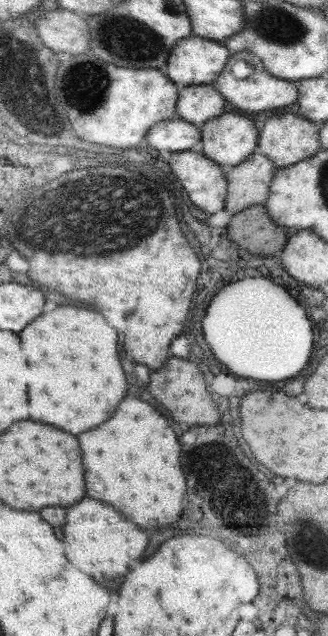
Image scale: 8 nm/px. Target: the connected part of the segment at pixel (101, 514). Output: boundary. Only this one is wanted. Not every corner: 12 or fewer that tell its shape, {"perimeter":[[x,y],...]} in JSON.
{"perimeter":[[83,497],[67,507],[71,565],[110,589],[147,547],[139,527]]}

